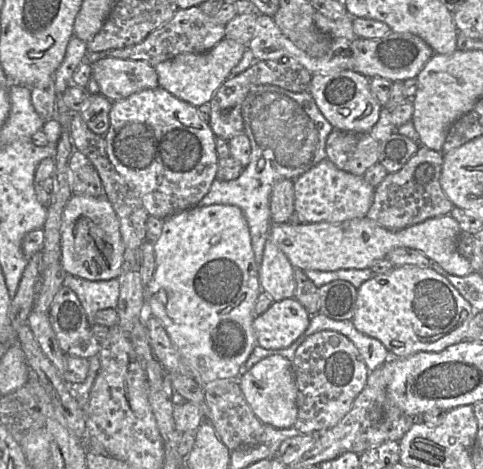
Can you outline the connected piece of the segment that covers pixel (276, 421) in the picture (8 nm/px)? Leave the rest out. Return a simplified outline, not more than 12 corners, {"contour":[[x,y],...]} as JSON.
{"contour":[[259,361],[238,379],[256,417],[277,429],[297,419],[292,362]]}

